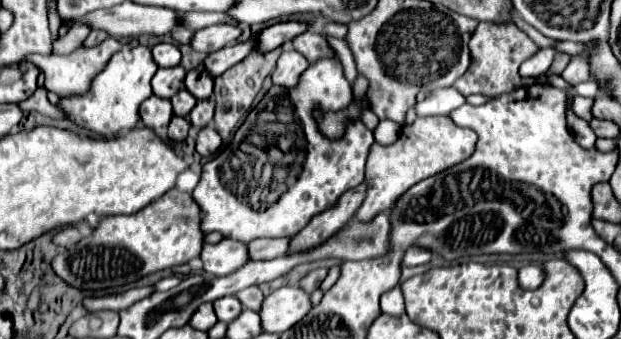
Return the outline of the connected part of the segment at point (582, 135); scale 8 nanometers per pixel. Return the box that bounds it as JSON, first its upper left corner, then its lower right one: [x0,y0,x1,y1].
[567,93,597,149]

